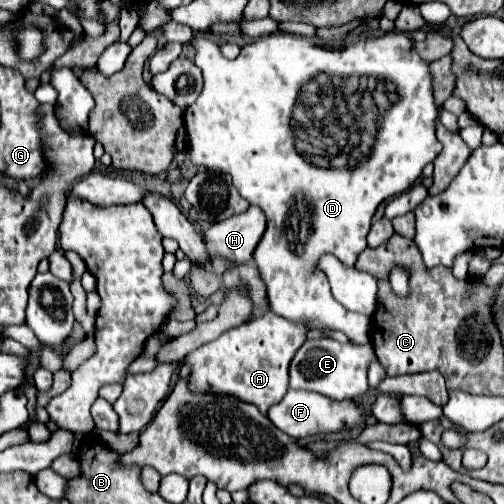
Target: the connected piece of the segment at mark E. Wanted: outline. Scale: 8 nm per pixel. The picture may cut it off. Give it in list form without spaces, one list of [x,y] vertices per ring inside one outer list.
[[[329,338],[307,340],[289,366],[289,388],[319,392],[335,402],[361,398],[369,390],[367,370],[377,360],[371,344],[339,344]]]

